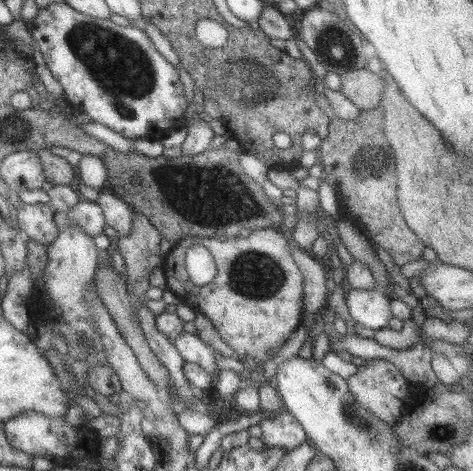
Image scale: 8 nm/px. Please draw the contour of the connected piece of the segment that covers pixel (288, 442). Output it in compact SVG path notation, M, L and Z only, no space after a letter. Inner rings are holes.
M286 410L276 414L274 418L264 419L260 425L264 435L262 439L266 446L288 452L306 443L307 435L302 424Z

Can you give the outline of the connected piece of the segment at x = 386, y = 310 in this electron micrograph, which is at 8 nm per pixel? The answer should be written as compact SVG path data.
M348 288L348 294L345 294L345 302L357 324L372 330L380 330L389 326L388 322L393 316L391 311L392 298L375 288L372 290Z

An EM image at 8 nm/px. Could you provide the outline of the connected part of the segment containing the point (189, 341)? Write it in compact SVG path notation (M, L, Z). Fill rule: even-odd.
M183 331L174 345L185 362L200 365L208 374L216 374L219 371L213 348L195 334Z

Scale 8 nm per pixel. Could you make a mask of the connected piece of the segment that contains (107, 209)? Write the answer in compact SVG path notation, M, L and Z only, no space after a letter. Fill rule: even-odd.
M109 187L100 190L96 201L103 210L105 222L118 232L121 238L128 236L133 223L133 216L138 212L131 204L124 202Z

